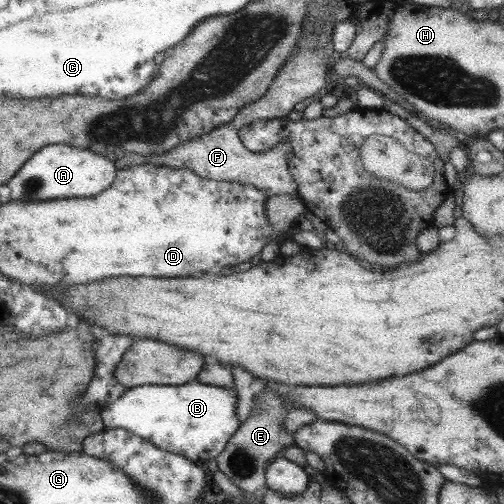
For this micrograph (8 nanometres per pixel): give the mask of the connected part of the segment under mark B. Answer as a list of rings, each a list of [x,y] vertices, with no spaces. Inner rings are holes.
[[[194,380],[179,386],[145,385],[125,389],[119,398],[106,402],[98,413],[102,419],[104,430],[124,429],[149,441],[159,450],[178,454],[193,462],[197,460],[205,462],[209,458],[215,459],[220,454],[225,448],[228,438],[231,438],[231,435],[240,426],[241,423],[233,413],[236,401],[237,396],[233,395],[229,389],[203,385]]]

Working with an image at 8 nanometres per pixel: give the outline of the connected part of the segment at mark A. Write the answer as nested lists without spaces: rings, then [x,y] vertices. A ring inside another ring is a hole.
[[[67,144],[42,146],[33,156],[22,164],[7,186],[11,201],[45,201],[55,198],[89,198],[111,186],[116,168],[113,161],[89,150]]]

